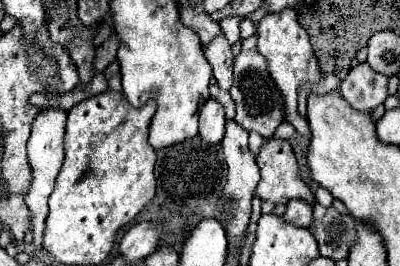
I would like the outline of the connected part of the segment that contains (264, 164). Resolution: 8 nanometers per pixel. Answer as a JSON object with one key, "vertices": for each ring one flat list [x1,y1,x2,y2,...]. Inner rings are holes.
{"vertices":[[267,139,259,151,261,181,255,193,261,201,285,205,291,199,303,199,313,203,315,195,299,175,299,165,291,145,283,139]]}

